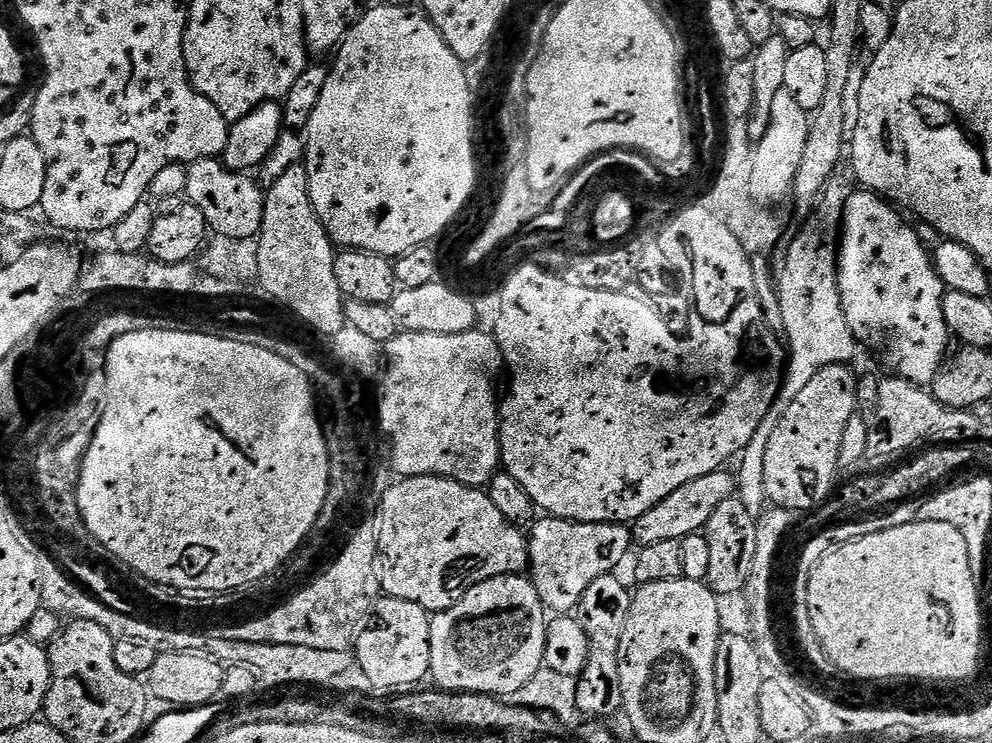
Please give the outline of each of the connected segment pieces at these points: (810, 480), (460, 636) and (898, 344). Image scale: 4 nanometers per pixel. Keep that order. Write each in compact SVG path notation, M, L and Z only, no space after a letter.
M831 364L818 370L814 379L802 389L802 394L798 394L798 398L790 402L790 410L786 410L782 422L778 422L778 430L774 430L770 437L770 447L766 450L766 494L775 507L808 514L833 495L834 485L837 483L836 472L838 473L840 468L839 447L842 434L845 433L851 416L857 413L858 376L857 373L852 373L852 370L847 364Z
M527 575L499 576L474 586L450 610L437 612L431 617L430 630L431 670L433 683L448 692L476 692L501 698L522 690L544 663L546 630L549 617L538 590Z
M871 190L859 191L860 192L854 193L852 197L849 195L847 199L845 199L842 209L842 231L838 236L840 294L842 298L842 308L846 314L846 322L850 326L850 330L853 334L856 335L857 341L859 341L863 347L865 344L866 347L873 348L874 351L881 352L881 354L884 355L885 362L892 367L889 369L891 369L895 375L906 378L910 382L921 386L931 385L937 374L939 374L942 365L945 363L946 357L949 355L948 340L950 341L950 333L946 326L946 318L942 314L942 302L944 301L944 293L946 291L945 284L936 272L936 268L933 264L933 253L930 251L929 246L927 248L927 246L920 241L919 234L899 216L901 213L897 211L885 197Z

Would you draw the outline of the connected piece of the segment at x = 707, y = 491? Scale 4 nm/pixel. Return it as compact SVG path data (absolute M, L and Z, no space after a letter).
M728 470L702 474L702 478L694 478L694 482L686 482L686 486L678 486L674 494L662 498L658 506L650 506L642 518L631 525L630 531L637 545L653 544L654 542L684 541L687 536L694 536L705 531L714 510L722 506L722 502L733 499L738 488L738 480Z

